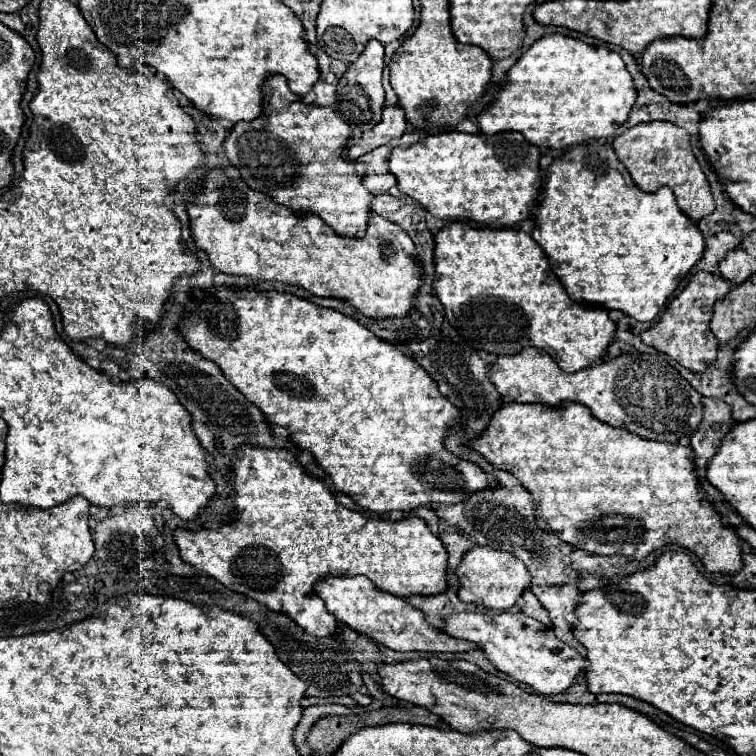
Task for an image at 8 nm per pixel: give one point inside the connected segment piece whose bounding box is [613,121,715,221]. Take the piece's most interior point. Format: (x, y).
(658, 153)

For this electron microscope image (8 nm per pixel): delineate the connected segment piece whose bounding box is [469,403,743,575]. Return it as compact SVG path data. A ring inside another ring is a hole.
M507 403L491 417L485 433L469 445L493 467L513 473L533 493L539 527L551 529L561 541L591 555L623 555L629 561L641 561L655 549L673 543L693 551L711 573L735 575L743 569L737 529L723 525L719 513L705 499L689 447L649 441L627 429L601 423L581 403L561 403L561 407Z

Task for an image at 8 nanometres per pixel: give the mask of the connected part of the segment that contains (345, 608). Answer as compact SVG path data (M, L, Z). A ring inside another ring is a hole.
M327 577L317 581L317 595L325 601L327 611L335 615L339 623L349 625L351 629L367 635L369 639L395 649L395 651L429 651L429 653L467 653L479 649L475 643L449 637L445 631L427 623L425 615L411 607L405 599L399 599L391 593L379 591L367 577Z

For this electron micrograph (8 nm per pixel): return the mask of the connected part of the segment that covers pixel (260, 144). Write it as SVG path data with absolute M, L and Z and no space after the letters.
M271 75L263 85L263 113L255 121L241 121L229 131L225 139L225 153L233 167L239 169L243 181L259 193L265 193L277 205L285 205L295 213L319 215L341 237L361 239L367 233L371 217L371 205L375 195L363 187L365 165L357 161L345 161L341 157L343 147L351 139L351 125L347 125L333 109L305 105L291 93L283 75Z

